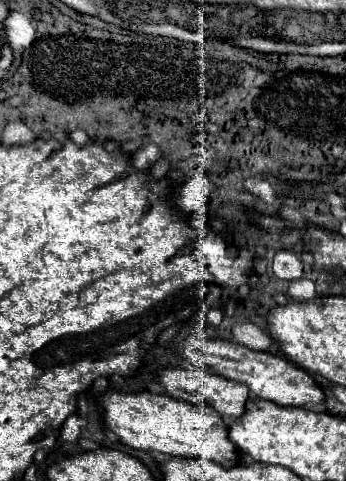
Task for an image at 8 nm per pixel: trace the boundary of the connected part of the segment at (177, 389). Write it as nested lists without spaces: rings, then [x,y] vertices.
[[[164,369],[158,375],[160,385],[174,397],[186,403],[196,403],[196,405],[208,405],[216,409],[222,417],[242,417],[246,411],[246,401],[250,399],[250,389],[242,383],[218,377],[218,375],[206,375],[200,371],[186,371],[186,369]]]

